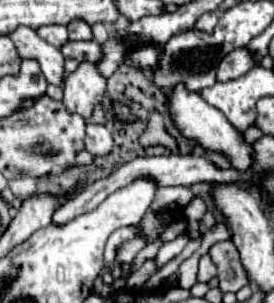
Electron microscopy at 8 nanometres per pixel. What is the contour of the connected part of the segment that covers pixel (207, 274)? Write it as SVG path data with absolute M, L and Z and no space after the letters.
M203 255L203 257L199 259L197 281L201 281L201 283L207 283L207 281L211 281L215 275L217 275L217 269L215 269L215 265L213 265L211 257L209 257L209 255Z

